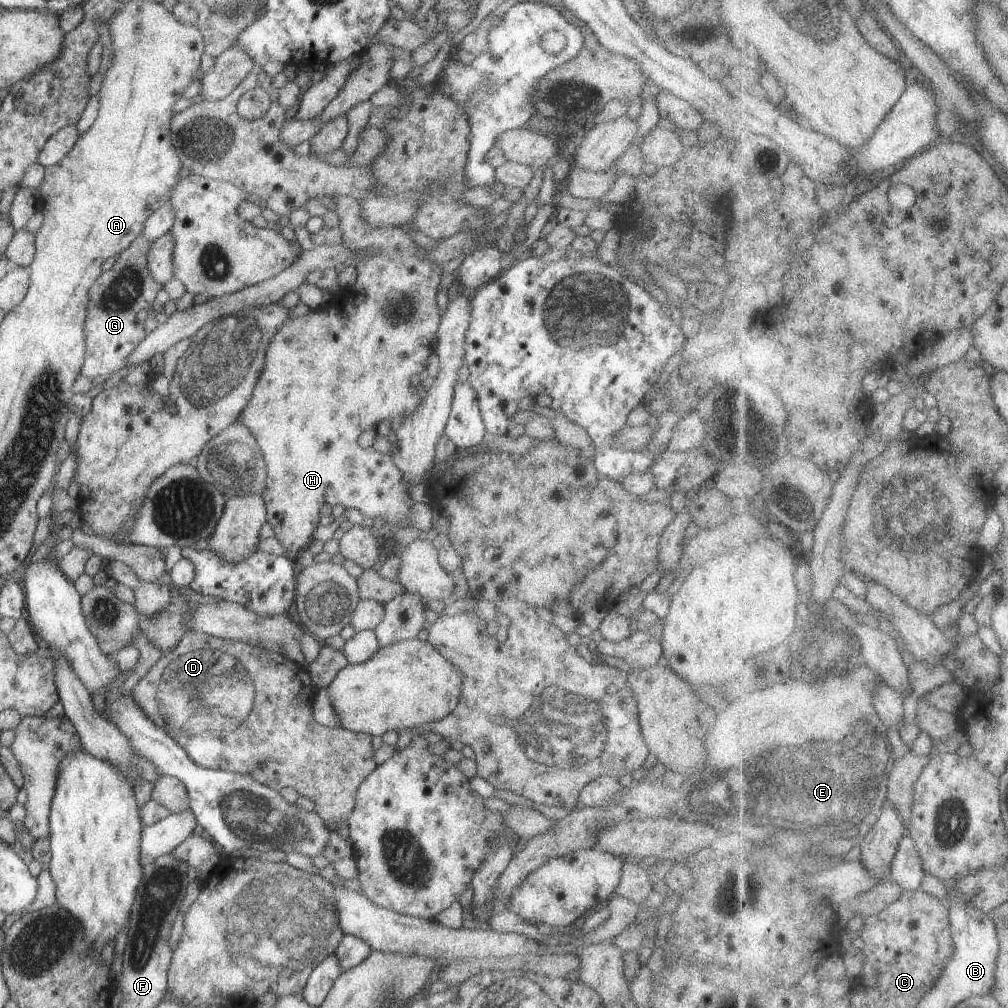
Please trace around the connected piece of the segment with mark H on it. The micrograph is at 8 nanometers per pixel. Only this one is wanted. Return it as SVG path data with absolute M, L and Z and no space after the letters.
M339 197L335 200L336 207L334 208L336 215L339 219L339 228L343 235L343 246L347 247L349 250L355 251L356 253L363 253L364 255L367 254L366 257L362 257L359 260L359 263L356 266L357 272L358 272L358 278L356 278L356 284L350 288L345 288L339 292L332 294L332 298L329 301L329 308L332 309L331 311L327 311L326 309L317 309L311 312L308 312L306 316L300 316L300 318L289 318L289 320L283 325L280 326L280 329L278 330L278 333L276 336L274 336L273 342L269 345L269 348L267 349L266 354L266 365L263 369L262 375L259 377L259 380L257 381L257 384L255 385L252 397L250 398L250 401L248 402L248 405L246 408L242 410L242 413L240 414L240 417L236 420L238 423L244 424L249 430L250 433L255 437L255 440L257 441L257 444L259 445L261 454L263 455L263 458L265 460L265 466L266 466L266 478L265 478L265 486L260 492L261 498L264 500L266 509L267 509L267 523L270 524L272 529L274 529L275 538L278 539L278 542L286 549L288 552L294 552L299 554L303 550L307 549L310 545L310 543L314 540L313 539L313 532L317 530L319 527L319 519L320 517L320 510L323 507L324 504L330 504L330 505L343 505L346 509L353 508L365 517L365 519L368 521L368 523L372 523L377 517L380 517L384 520L384 523L387 524L400 524L401 522L405 522L407 526L411 526L412 519L410 517L411 514L411 507L413 504L413 501L411 499L411 495L409 494L409 491L407 489L407 483L404 481L403 473L400 470L396 469L396 466L394 465L393 459L389 455L383 455L379 453L375 453L372 449L362 449L358 444L358 438L359 436L369 429L374 429L377 427L377 425L384 419L390 419L392 415L404 415L404 417L410 415L413 411L415 411L419 405L422 402L422 398L426 395L426 391L429 385L426 386L417 386L416 388L412 388L409 386L410 379L412 376L419 375L422 371L424 371L427 368L428 365L428 358L434 354L435 347L437 344L437 331L439 330L439 325L441 322L441 316L439 306L437 303L436 294L438 292L438 289L441 284L441 279L443 279L443 268L442 266L438 265L437 263L429 261L425 257L425 250L420 249L412 240L410 234L406 232L402 227L392 227L392 226L386 226L386 227L376 227L373 225L370 225L364 217L362 206L359 204L358 201L356 201L354 198L351 197Z

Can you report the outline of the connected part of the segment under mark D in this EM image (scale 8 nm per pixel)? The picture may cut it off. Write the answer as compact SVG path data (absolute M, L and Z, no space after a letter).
M189 630L172 651L164 653L150 668L131 693L146 717L157 728L170 734L195 765L249 775L259 784L278 792L285 787L294 788L300 797L305 796L314 802L314 811L329 826L328 829L337 832L336 824L354 809L360 784L377 768L373 758L375 752L369 734L317 724L311 710L314 695L308 670L281 653Z

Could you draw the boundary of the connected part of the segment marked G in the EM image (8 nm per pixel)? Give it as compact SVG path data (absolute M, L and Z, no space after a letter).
M141 233L124 250L110 270L106 270L92 284L88 292L88 315L84 324L86 355L81 375L93 379L97 376L109 378L126 366L126 358L146 338L144 322L149 318L148 310L153 306L158 292L163 288L148 271L148 254L153 242Z

